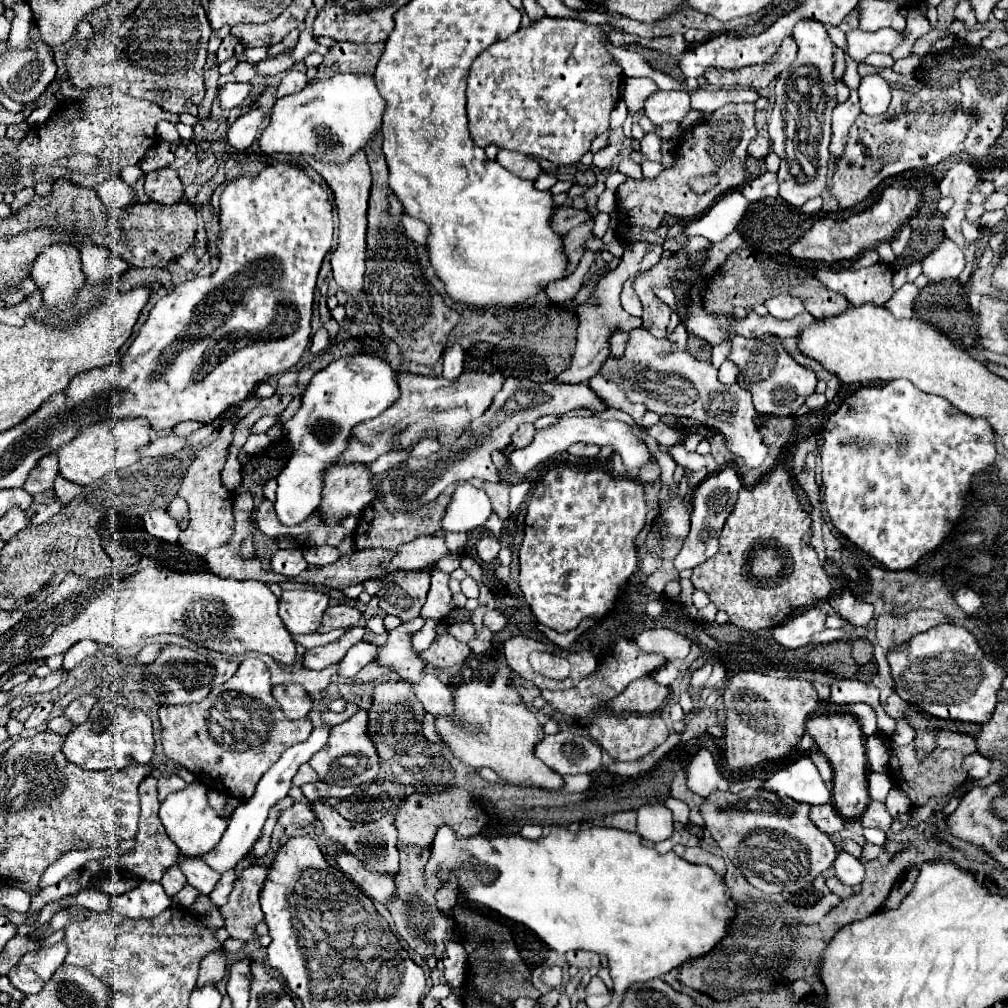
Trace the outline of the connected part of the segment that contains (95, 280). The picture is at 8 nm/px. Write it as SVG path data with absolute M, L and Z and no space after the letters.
M85 244L79 252L81 252L81 270L85 274L85 280L93 286L105 284L111 278L121 278L129 270L129 264L119 256L115 256L105 246Z

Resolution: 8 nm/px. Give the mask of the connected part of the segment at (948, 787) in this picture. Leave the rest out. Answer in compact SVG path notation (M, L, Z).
M939 732L937 748L933 750L933 754L927 760L917 760L915 748L911 744L903 746L903 748L893 746L889 770L895 778L895 784L907 792L907 796L913 804L927 804L931 796L945 796L967 780L967 772L963 772L961 764L963 764L963 758L969 756L971 752L977 752L973 736L955 734L955 732Z

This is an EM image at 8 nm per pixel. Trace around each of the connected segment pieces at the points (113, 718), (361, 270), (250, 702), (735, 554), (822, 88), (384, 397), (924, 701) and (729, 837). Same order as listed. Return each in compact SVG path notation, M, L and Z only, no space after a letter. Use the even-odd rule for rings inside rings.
M101 698L89 718L81 726L75 726L63 740L67 760L85 770L125 770L131 762L145 764L153 758L153 748L151 718L143 710L113 704L109 698Z
M359 150L351 160L345 164L323 164L313 156L303 156L305 164L317 170L329 188L335 194L335 206L339 214L339 238L337 248L331 254L333 278L341 286L341 290L353 298L363 294L363 274L365 274L365 232L367 232L367 202L369 202L369 188L371 188L371 172L367 166L365 152Z
M245 658L237 674L227 684L213 688L201 702L161 706L159 720L167 758L191 770L199 782L237 800L249 800L263 772L267 772L287 748L307 740L313 732L309 718L287 720L283 716L271 696L269 670L259 658Z
M777 466L767 476L767 480L739 490L735 508L729 514L719 536L719 554L697 566L693 570L691 582L695 588L707 592L717 610L727 612L731 624L735 624L737 628L757 632L777 626L797 608L815 606L819 600L825 600L831 594L831 582L819 564L817 552L809 544L805 544L809 530L811 514L799 502L793 482L789 480L789 472L783 466ZM765 542L775 542L777 546L781 544L781 548L791 556L791 574L781 578L777 586L761 586L749 576L749 556L757 544L761 546Z
M801 20L793 28L793 38L799 46L797 58L791 64L791 72L781 72L775 84L775 106L767 118L767 130L773 144L773 152L781 158L779 168L779 196L791 206L803 206L807 200L817 198L827 188L827 172L829 172L829 136L831 136L831 112L837 106L837 92L833 80L833 42L821 22Z
M369 354L345 356L331 362L327 368L323 368L313 376L301 398L301 408L293 418L289 418L289 422L283 424L283 432L293 444L293 454L277 478L279 486L275 510L285 526L301 524L319 508L323 476L347 450L347 444L351 442L353 436L351 430L359 422L381 414L397 398L399 398L397 374L387 360L377 356ZM319 422L331 424L331 442L319 438Z
M941 624L941 626L929 628L927 632L913 636L911 642L903 650L889 650L887 658L889 658L891 674L895 680L895 692L905 702L917 704L931 716L945 718L945 720L985 724L991 718L995 704L997 704L995 692L1001 688L1005 670L999 666L999 662L995 662L989 654L983 652L977 636L973 632L969 632L967 628L955 626L955 624Z
M747 788L739 794L715 792L705 798L699 812L713 840L749 884L765 894L795 894L825 872L837 856L831 838L809 820L809 808L809 804L779 798L765 788Z

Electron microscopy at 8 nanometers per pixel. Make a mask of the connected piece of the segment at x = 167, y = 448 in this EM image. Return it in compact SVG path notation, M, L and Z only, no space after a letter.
M169 434L169 436L161 436L159 442L151 442L145 450L143 450L143 456L159 456L159 454L171 454L171 452L177 452L181 448L189 446L189 440L185 436L175 436L175 434Z

